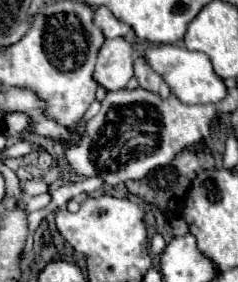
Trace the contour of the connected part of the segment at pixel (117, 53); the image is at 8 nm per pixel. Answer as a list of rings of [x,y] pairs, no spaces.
[[[123,37],[107,39],[99,51],[95,81],[107,91],[123,89],[133,77],[133,47]]]

